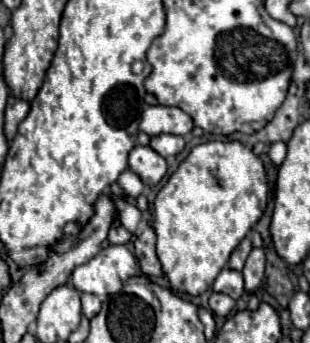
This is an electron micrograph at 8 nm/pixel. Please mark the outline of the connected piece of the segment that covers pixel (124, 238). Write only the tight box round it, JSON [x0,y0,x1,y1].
[108,226,130,244]

